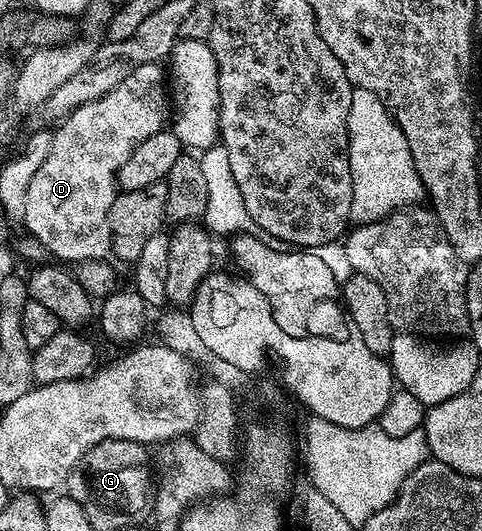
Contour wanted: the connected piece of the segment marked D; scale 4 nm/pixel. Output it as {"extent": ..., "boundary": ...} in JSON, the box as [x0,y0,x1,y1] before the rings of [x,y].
{"extent":[22,63,169,263],"boundary":[[[145,63],[131,75],[113,87],[108,94],[85,103],[63,118],[59,130],[54,130],[45,163],[37,167],[37,175],[29,183],[25,198],[25,215],[22,224],[27,224],[27,233],[39,241],[48,254],[63,263],[75,261],[101,261],[111,253],[109,211],[117,196],[117,174],[129,159],[131,152],[145,139],[164,132],[169,121],[169,89],[165,84],[165,69],[159,63]]]}

